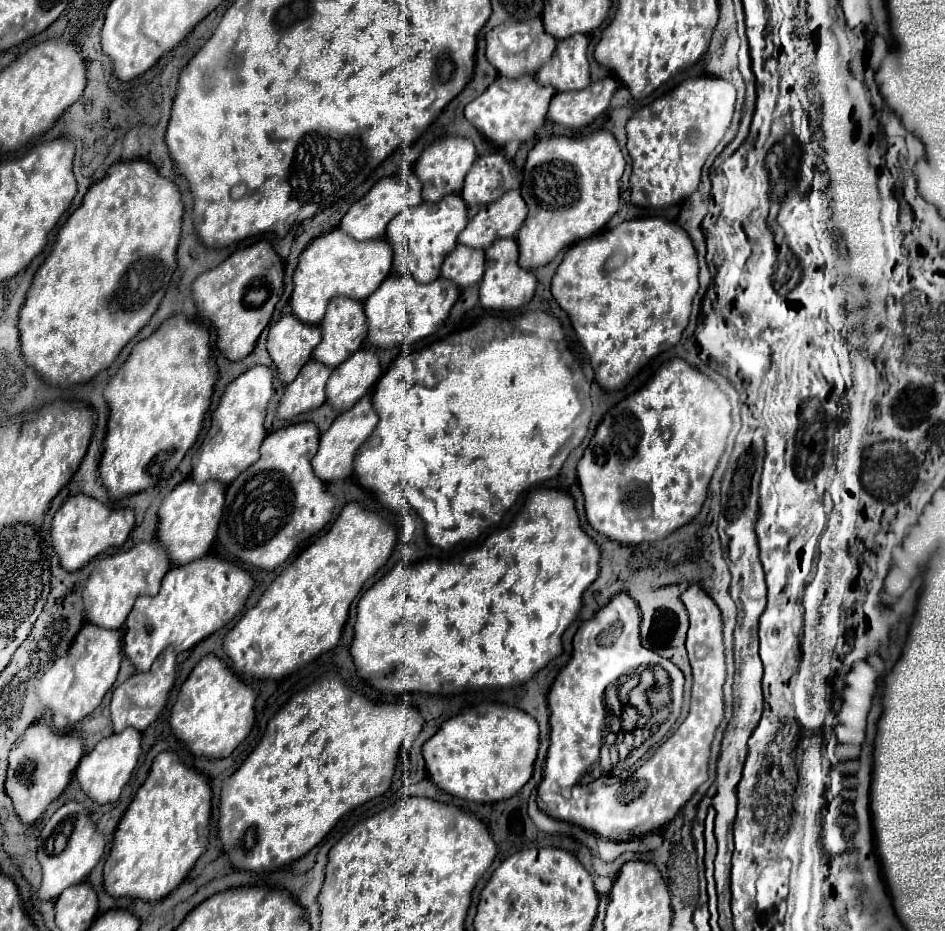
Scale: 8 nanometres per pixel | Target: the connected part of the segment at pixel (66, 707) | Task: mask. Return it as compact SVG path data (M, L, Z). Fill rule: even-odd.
M86 622L82 630L76 634L66 656L58 658L38 680L36 694L40 702L54 714L54 722L56 714L64 714L68 724L80 722L100 706L106 692L112 688L120 670L120 662L122 634L118 630L106 630Z

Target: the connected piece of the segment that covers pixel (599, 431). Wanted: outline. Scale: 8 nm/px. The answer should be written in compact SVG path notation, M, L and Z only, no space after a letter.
M674 358L652 376L642 390L616 404L596 428L582 460L578 462L578 482L584 494L588 524L620 544L640 544L662 540L702 508L710 478L724 452L732 428L728 396L700 370Z

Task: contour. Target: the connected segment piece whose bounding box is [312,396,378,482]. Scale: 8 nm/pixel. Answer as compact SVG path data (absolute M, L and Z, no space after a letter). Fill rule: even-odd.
M364 396L362 400L358 400L350 410L342 412L334 424L320 436L320 448L316 452L316 456L312 458L312 468L314 474L322 480L322 482L334 482L334 480L344 480L352 474L352 464L354 464L354 456L356 450L360 448L360 444L372 434L374 426L378 424L378 416L372 408L372 400L370 396Z

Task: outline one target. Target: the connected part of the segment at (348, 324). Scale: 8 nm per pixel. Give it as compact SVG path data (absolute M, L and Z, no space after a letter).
M332 298L320 330L322 342L312 352L312 358L336 368L350 358L350 354L358 352L366 340L366 316L362 302Z

